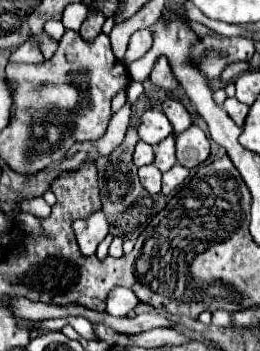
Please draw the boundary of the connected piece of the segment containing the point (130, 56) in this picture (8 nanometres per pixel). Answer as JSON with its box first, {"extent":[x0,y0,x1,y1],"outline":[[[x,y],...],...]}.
{"extent":[121,30,151,66],"outline":[[[139,30],[131,36],[131,42],[129,42],[129,48],[125,52],[125,58],[121,60],[125,66],[137,58],[141,58],[149,48],[151,48],[151,30]]]}

